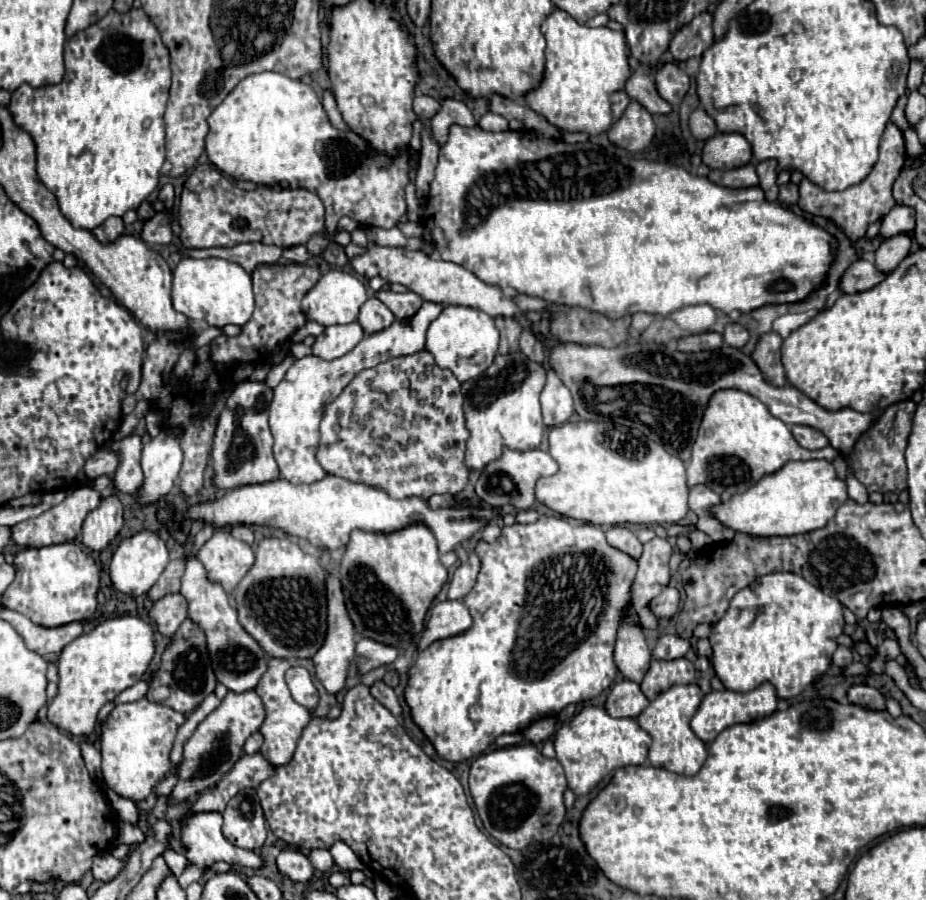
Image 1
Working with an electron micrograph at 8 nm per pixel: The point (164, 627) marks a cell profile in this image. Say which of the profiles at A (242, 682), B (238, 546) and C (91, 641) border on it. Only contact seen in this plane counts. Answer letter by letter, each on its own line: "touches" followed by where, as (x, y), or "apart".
A: touches (186, 600)
B: apart
C: touches (152, 623)

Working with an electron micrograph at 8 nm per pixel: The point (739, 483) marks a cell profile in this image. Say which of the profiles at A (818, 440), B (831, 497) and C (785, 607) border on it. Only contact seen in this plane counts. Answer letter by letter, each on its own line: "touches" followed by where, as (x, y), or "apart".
A: touches (801, 445)
B: touches (779, 469)
C: apart

